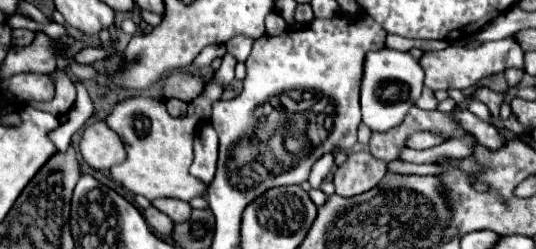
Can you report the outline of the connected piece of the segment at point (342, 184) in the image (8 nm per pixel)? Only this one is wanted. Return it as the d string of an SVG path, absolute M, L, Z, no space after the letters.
M368 151L350 153L348 159L334 171L334 187L340 197L354 197L376 187L386 173L386 163L374 159Z

